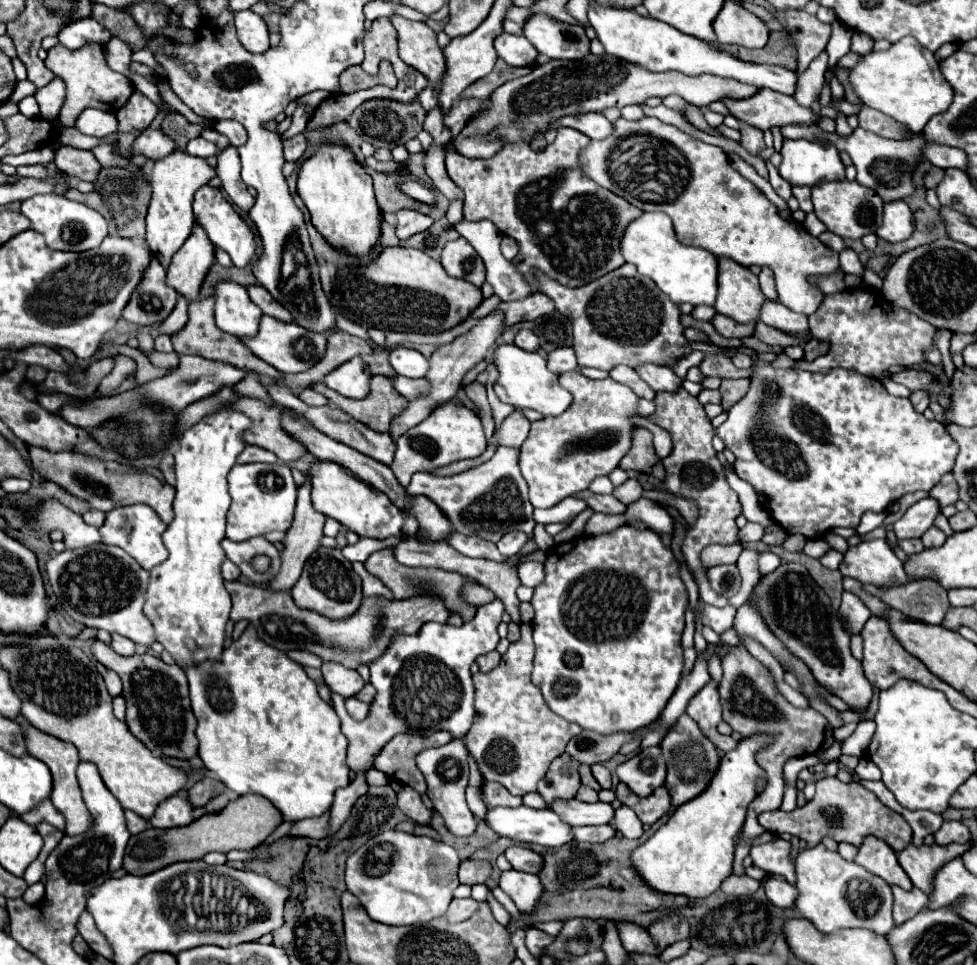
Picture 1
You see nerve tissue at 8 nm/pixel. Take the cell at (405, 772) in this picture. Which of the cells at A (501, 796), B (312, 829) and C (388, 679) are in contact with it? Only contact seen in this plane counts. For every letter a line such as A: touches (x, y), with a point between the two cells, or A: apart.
A: apart
B: apart
C: touches (418, 735)

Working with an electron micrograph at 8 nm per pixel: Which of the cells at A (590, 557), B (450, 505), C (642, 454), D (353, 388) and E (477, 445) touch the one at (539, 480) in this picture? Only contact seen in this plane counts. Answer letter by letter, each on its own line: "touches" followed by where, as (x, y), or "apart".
A: apart
B: touches (524, 480)
C: touches (630, 446)
D: apart
E: apart

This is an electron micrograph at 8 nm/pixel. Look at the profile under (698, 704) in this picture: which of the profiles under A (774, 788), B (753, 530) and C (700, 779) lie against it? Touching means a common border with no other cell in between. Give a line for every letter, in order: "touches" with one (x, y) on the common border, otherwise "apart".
A: touches (720, 703)
B: apart
C: touches (703, 733)

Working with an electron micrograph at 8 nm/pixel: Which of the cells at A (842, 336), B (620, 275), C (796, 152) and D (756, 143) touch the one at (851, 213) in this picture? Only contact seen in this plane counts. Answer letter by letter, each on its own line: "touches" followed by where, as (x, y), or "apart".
A: apart
B: apart
C: touches (827, 182)
D: apart

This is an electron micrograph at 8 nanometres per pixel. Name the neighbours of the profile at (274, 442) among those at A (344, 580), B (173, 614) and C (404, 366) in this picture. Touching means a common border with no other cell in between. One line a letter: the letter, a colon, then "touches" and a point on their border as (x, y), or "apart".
A: apart
B: touches (245, 415)
C: apart

